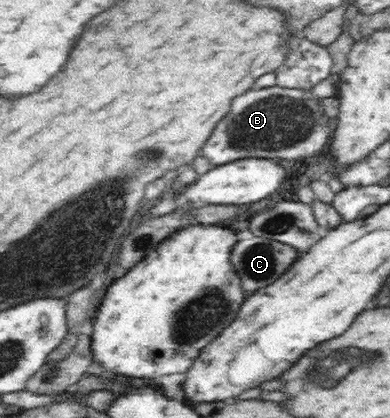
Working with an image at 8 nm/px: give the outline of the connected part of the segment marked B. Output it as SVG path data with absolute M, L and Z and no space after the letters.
M280 86L252 89L238 97L228 117L214 128L200 151L213 167L224 167L244 159L302 159L322 153L330 139L329 117L323 112L320 98L310 90Z

